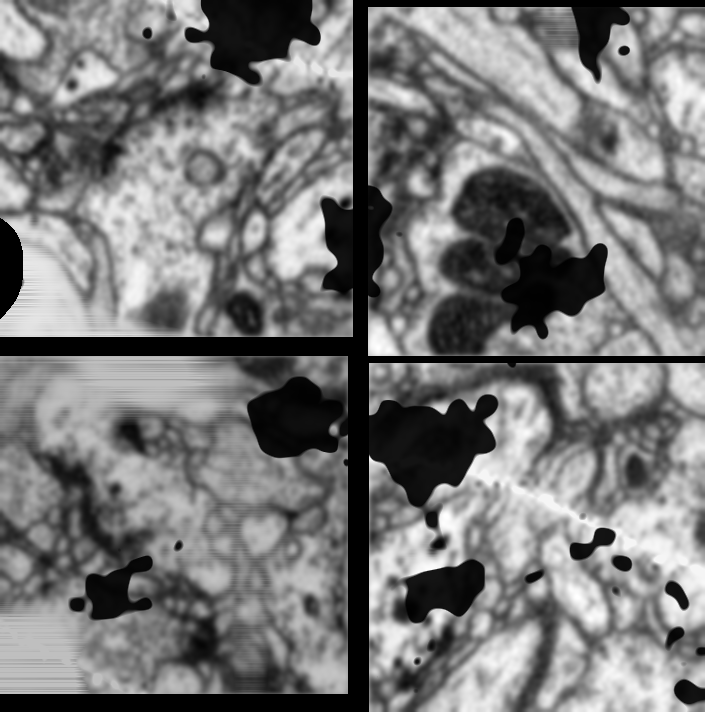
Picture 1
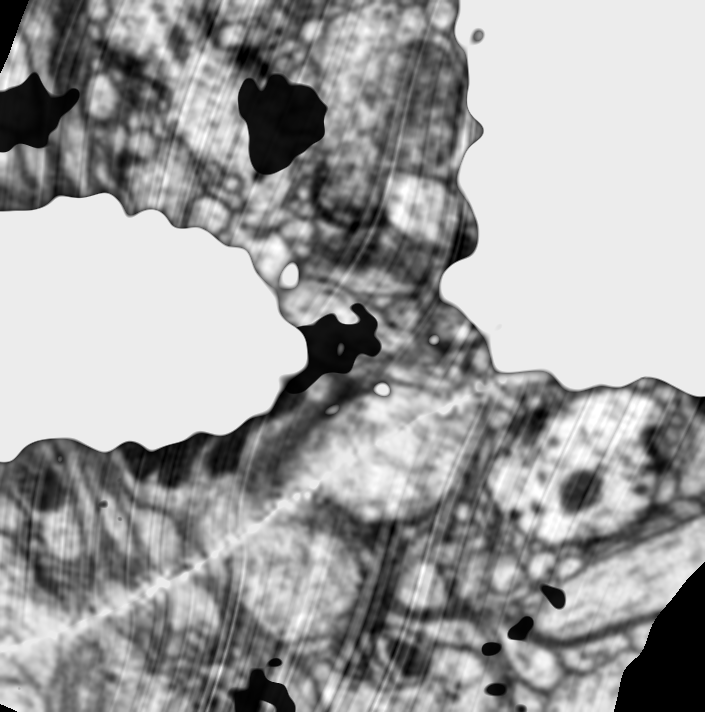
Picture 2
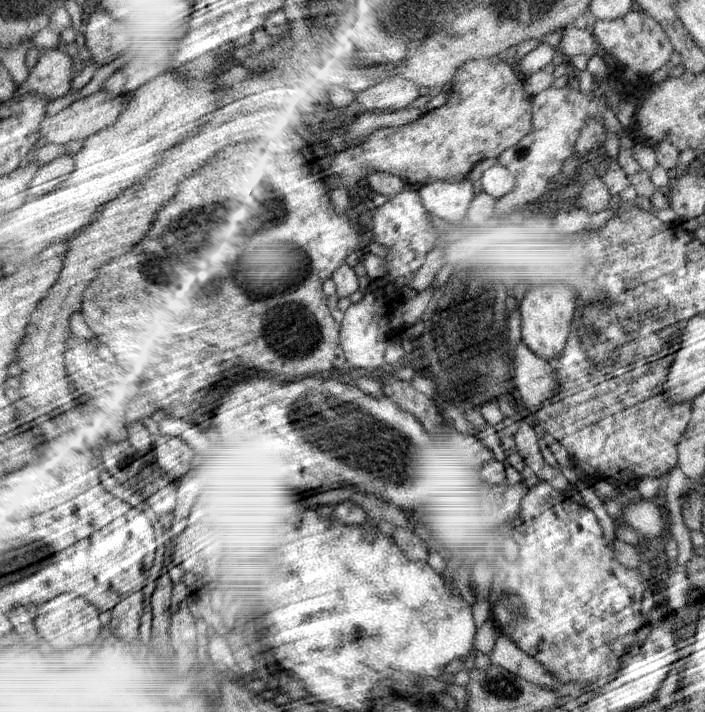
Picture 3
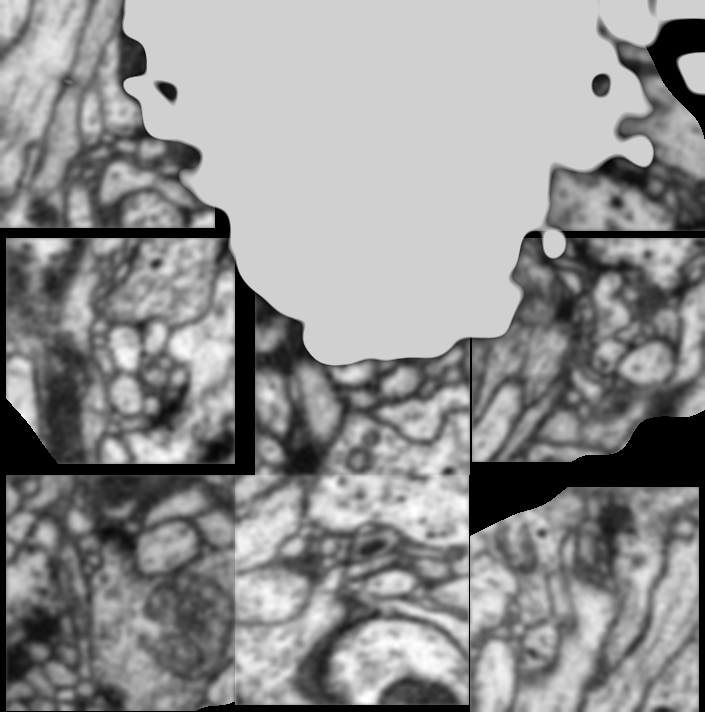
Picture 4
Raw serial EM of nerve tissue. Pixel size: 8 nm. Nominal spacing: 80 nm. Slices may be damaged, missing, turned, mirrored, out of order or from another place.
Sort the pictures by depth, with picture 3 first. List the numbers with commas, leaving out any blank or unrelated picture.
3, 4, 1, 2

